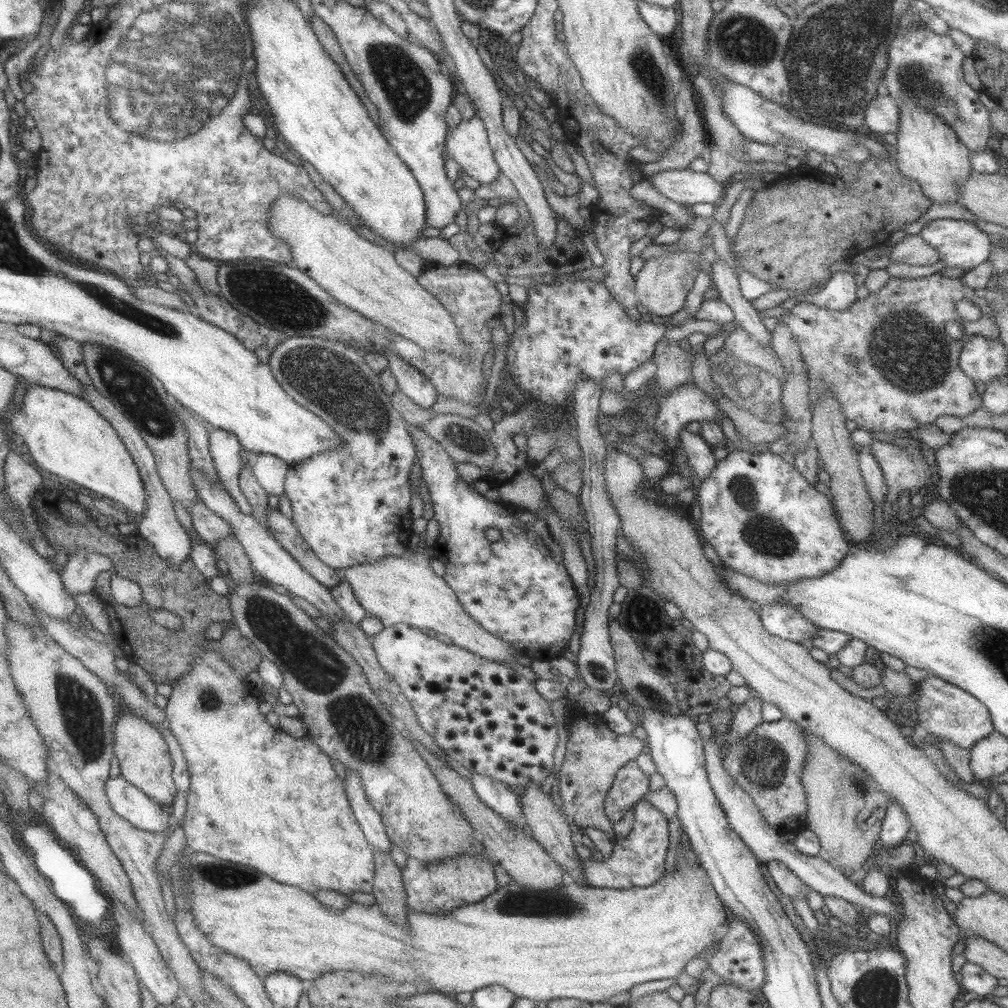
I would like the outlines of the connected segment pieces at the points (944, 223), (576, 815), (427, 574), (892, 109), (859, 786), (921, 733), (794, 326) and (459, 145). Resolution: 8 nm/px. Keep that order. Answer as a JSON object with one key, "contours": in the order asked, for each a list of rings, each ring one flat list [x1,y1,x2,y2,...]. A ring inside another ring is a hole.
{"contours":[[[939,218,927,223,919,236,926,244,937,249,939,259,945,263,945,267,957,267,965,271,972,270,988,260,993,242,993,238,979,230,974,222,949,218]],[[581,716,575,720,567,737,566,752,555,781,566,822,571,829,579,831,587,826,603,830,609,836,609,840,614,842,617,835,613,831,613,823,605,815,603,800,607,790,611,788,616,772,623,764,636,759,640,753,646,751,646,744,633,736,614,734,603,723,601,717,594,716]],[[421,545,421,551,418,553,408,551,401,556,385,556,375,562,359,562,347,568,337,568,335,571,351,585,351,590,363,610,368,615,381,619,384,627,403,622,421,630,433,630,438,637,481,658,515,664,519,652,515,647,489,634,467,615,451,587,429,567,424,545]],[[875,95,863,114,869,130,878,134,896,133,899,129,899,107,889,95]],[[804,732,808,756,801,770,801,785,805,791,806,826,820,844,820,855,840,870,849,870,854,878,863,869,863,862,879,846,878,834,887,811,887,794,879,790,869,774,859,766,843,759,825,742]],[[929,675,929,678,917,684,913,704,919,717,915,726,917,738,931,740,937,744,949,742,951,745,969,750,979,740,994,732,990,715,979,700,936,676]],[[937,273,931,276,916,277,915,279,896,280,895,278,890,278,887,283,875,293,869,293,867,297,855,300,855,302,853,302,851,306,847,306,845,310,827,310,827,308,819,308,814,304,799,300,799,302,788,311,789,313,783,316,783,322,786,323,787,329,791,332,793,339,796,341,799,353,801,353,800,357,803,361,803,366,805,366,805,371,807,371,807,399,809,399,809,408,813,408,817,405,817,401,819,401,819,397,821,397,821,387,829,387,829,389,835,393,835,399,841,404,841,411,843,411,843,415,845,415,846,419,852,420,861,429,866,429,867,431,881,431,891,436,893,432,899,430,899,428,911,430,912,428,916,428,919,424,933,423,938,416,967,416,967,414,971,414,971,412,982,406,982,397,977,393,974,381,968,376,965,376,963,371,959,368,958,356,964,343,971,336,998,339,999,330,995,320,991,317,991,309,989,309,986,300,975,296,975,289,965,285,963,281,957,278,945,278,945,276,941,276,941,274],[957,300,970,300,974,304,977,304,981,313,980,318,973,322,962,320,955,312,955,302,957,302],[949,320,959,322,963,328,962,336,958,340,949,338,945,333,945,322,949,322],[845,358,857,359,855,359,853,363,849,363,849,359]],[[474,115,469,120,461,119,455,128,446,128,445,157,457,162,461,174,478,184,495,182,500,170,493,159,482,120]]]}

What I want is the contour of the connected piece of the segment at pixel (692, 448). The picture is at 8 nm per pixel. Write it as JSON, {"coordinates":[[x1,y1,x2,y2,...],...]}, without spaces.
{"coordinates":[[686,428,678,432,680,446,695,476,700,481,709,477,717,460,713,457,712,446,708,445,698,433,690,433]]}

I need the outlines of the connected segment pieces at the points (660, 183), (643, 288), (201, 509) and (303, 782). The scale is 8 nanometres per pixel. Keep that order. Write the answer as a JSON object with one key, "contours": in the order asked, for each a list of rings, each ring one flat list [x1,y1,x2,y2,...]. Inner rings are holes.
{"contours":[[[671,169,656,172,651,176,642,176,663,198,679,205,698,203,717,204,725,192,707,172,695,172,691,169]],[[684,250,643,262,643,267,634,277,634,289,638,303,649,310,650,314,671,316,683,308,685,296,691,289,699,271,692,266,690,254,690,252]],[[195,500,189,508,185,508,190,516,191,523,200,539,215,543,227,536,233,536,231,525,223,518,211,512,200,500]],[[197,648,197,658,193,660,193,669,182,676,181,679,178,679,171,687,172,692,164,712,169,724,169,732,181,747,189,775,189,786,186,790,186,814,181,822,187,848,191,852,202,852,227,862,249,866,263,872,265,876,275,880,275,882,297,886,297,888,307,890,307,892,333,890,336,893,371,893,374,879,374,860,371,846,365,840,364,834,361,834,361,828,359,828,357,820,351,814,349,801,345,796,345,789,343,789,343,782,337,778,337,774,335,774,335,770,329,762,329,757,313,744,307,736,301,739,292,738,277,726,269,725,265,721,264,715,259,713,259,697,255,687,245,682,245,680,239,679,217,650]]]}

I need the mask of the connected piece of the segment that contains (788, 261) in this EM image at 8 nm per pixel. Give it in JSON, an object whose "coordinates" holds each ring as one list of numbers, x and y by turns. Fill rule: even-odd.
{"coordinates":[[891,153,889,156,883,157,883,159,871,155,865,161,862,161,859,165,859,173,855,177,855,183,847,183,839,180,837,176,821,173,819,170,801,169,801,167,788,169,787,172,769,181,763,189,754,192,752,201,746,207,744,218,741,220,736,234,730,239,730,250,733,250,733,257,743,271,750,273,757,279,763,280,763,282,767,282,771,288,792,290,798,294,807,288,811,288,811,286,823,287,833,274,829,271,829,267,833,263,840,258,850,259,859,253,863,253,866,249,883,245,893,232,901,231,903,225,916,222,928,210,931,204,932,202,927,199,927,195,921,191,919,183,901,175,901,171,897,169,897,163,895,163]]}

